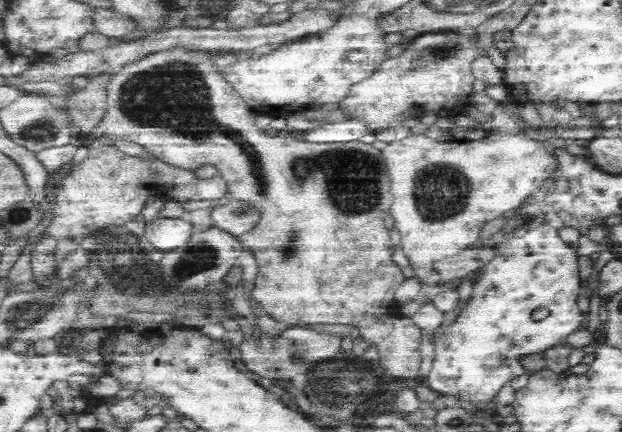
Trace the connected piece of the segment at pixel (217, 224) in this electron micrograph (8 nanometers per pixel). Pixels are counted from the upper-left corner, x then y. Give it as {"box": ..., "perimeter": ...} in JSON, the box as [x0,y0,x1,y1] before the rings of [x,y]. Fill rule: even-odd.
{"box":[210,201,258,238],"perimeter":[[[232,201],[225,205],[212,207],[210,212],[212,226],[236,238],[241,238],[240,234],[249,230],[258,217],[256,210]]]}

